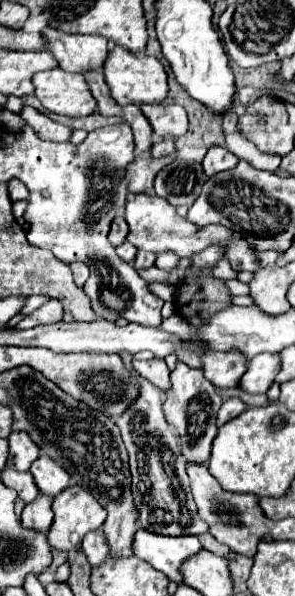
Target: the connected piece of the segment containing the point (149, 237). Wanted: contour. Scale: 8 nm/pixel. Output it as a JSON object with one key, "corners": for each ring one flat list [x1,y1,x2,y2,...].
{"corners":[[131,195,125,207,125,221,129,225,129,235,127,241,135,245,139,251,151,251,151,253,163,253,163,251,173,251,177,257,191,257,199,251,203,251,209,245,221,245,225,249,225,257,229,259,231,267,235,271,257,271,269,265,275,265,279,255,277,251,253,251,249,243,233,233,231,229,223,225,205,225,201,229,195,229,193,235,189,235,189,223,177,215,175,207,171,207,165,199,159,199,157,195,147,197,147,195]]}

